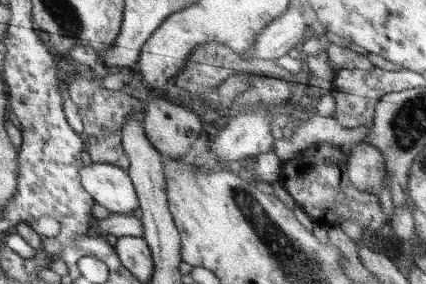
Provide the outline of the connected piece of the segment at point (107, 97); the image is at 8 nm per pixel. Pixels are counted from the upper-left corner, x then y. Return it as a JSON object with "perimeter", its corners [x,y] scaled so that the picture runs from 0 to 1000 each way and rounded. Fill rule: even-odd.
{"perimeter":[[[232,218],[232,236],[209,246],[225,271],[221,285],[195,268],[188,275],[183,264],[183,278],[162,296],[157,327],[162,327],[162,352],[176,359],[197,440],[197,465],[209,482],[207,539],[216,574],[263,574],[298,599],[305,574],[286,514],[289,444],[300,405],[310,398],[336,398],[338,405],[340,363],[286,317],[246,313],[235,299],[235,278],[256,264],[251,236],[242,243],[237,225]]]}

